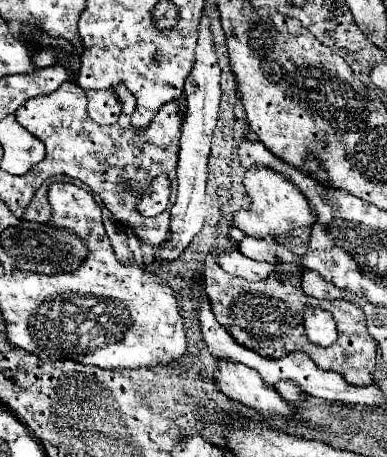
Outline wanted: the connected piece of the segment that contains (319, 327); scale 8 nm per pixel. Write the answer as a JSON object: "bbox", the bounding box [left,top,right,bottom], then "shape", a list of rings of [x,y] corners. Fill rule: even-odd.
{"bbox":[304,306,334,346],"shape":[[[306,306],[304,328],[306,328],[308,340],[318,346],[330,346],[334,342],[334,318],[324,308]]]}

